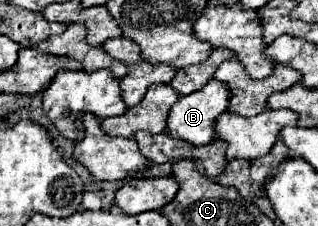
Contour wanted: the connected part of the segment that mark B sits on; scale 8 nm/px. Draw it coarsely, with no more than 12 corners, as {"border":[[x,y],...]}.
{"border":[[209,81],[171,107],[167,133],[197,147],[215,139],[227,85]]}

